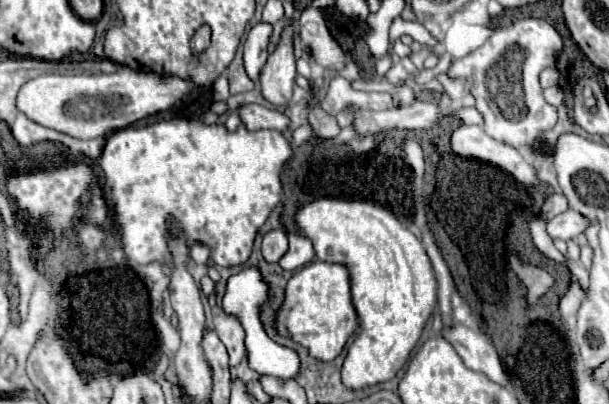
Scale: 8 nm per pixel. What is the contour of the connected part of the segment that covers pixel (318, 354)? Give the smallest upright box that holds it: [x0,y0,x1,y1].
[276,260,358,360]

